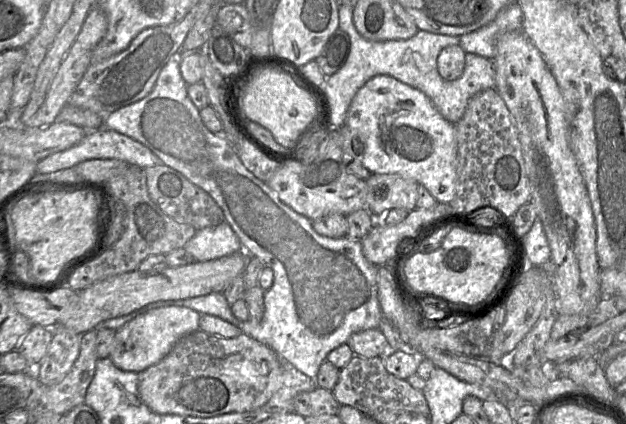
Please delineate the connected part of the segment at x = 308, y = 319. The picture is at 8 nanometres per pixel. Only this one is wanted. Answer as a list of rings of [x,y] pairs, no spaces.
[[[180,50],[162,68],[151,92],[147,96],[142,98],[141,100],[138,100],[132,104],[123,106],[113,111],[109,115],[107,115],[104,118],[104,127],[109,128],[111,130],[115,130],[121,134],[129,136],[132,139],[142,143],[143,145],[148,147],[155,155],[157,155],[162,160],[164,165],[169,166],[177,170],[181,174],[183,174],[190,182],[192,182],[196,186],[205,190],[216,201],[216,203],[222,209],[226,221],[214,227],[208,227],[208,228],[204,228],[201,230],[197,230],[195,235],[185,244],[183,248],[188,254],[190,254],[193,257],[194,261],[196,262],[206,262],[210,260],[215,260],[215,259],[224,257],[224,256],[229,256],[231,254],[240,252],[243,249],[243,251],[248,255],[248,257],[257,257],[262,261],[264,266],[270,267],[274,274],[274,280],[273,280],[272,286],[267,291],[265,291],[265,294],[264,294],[264,315],[261,321],[255,321],[255,320],[249,319],[247,321],[241,322],[232,314],[231,306],[228,304],[227,300],[225,299],[222,293],[211,293],[209,295],[189,298],[185,300],[159,301],[159,302],[150,304],[138,311],[134,311],[128,315],[106,320],[99,327],[108,328],[108,329],[117,331],[120,328],[122,328],[125,324],[127,324],[128,322],[136,318],[138,315],[146,313],[149,310],[163,308],[163,307],[170,307],[170,306],[185,307],[188,309],[192,309],[201,315],[207,314],[207,315],[216,316],[238,327],[243,334],[246,334],[250,336],[251,338],[269,346],[279,355],[279,357],[283,361],[287,361],[293,367],[295,367],[298,371],[302,372],[303,374],[305,374],[306,376],[312,379],[315,379],[318,373],[318,369],[321,363],[323,363],[326,360],[327,355],[332,350],[337,348],[338,346],[344,343],[347,343],[352,334],[363,331],[363,330],[367,330],[367,329],[379,328],[379,324],[383,318],[383,314],[382,314],[379,300],[378,300],[378,285],[377,285],[378,266],[371,264],[365,258],[363,254],[363,250],[362,250],[361,240],[353,240],[347,236],[342,237],[342,238],[329,238],[329,237],[318,234],[313,229],[312,221],[310,219],[295,212],[292,208],[284,204],[279,199],[277,193],[273,189],[271,189],[267,185],[267,183],[256,178],[243,165],[238,155],[234,151],[233,147],[228,143],[228,141],[222,135],[214,134],[206,128],[199,114],[199,109],[192,103],[191,99],[188,96],[188,93],[187,93],[188,85],[184,81],[181,75],[181,72],[180,72],[181,58],[182,58],[182,52]]]

